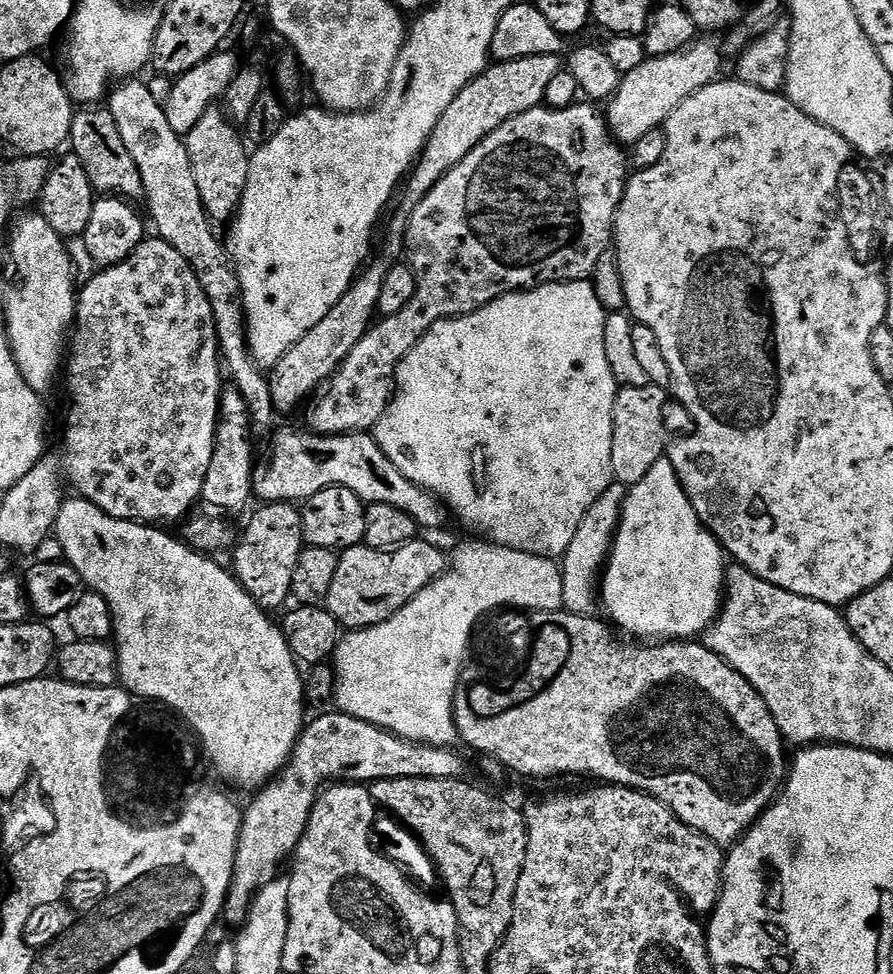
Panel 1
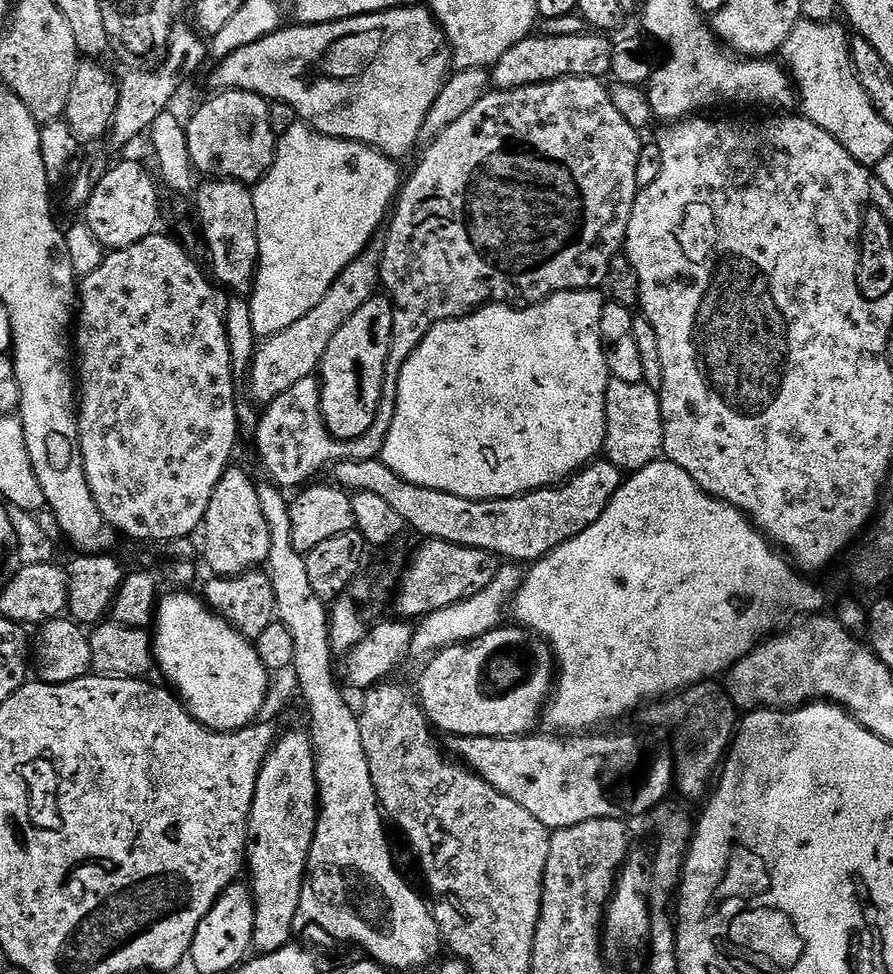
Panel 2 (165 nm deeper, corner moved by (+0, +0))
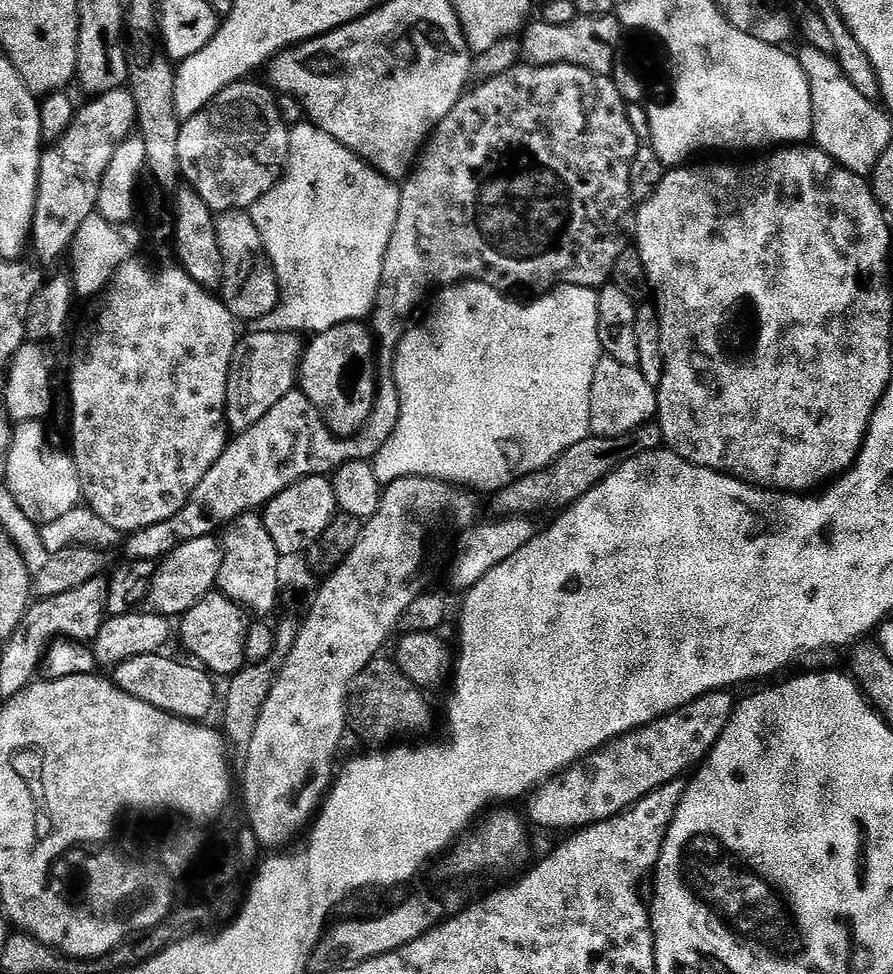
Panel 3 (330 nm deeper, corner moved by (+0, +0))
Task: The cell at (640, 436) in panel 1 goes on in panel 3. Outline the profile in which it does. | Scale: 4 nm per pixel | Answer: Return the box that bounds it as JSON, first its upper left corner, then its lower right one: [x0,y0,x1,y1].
[590,355,657,436]

